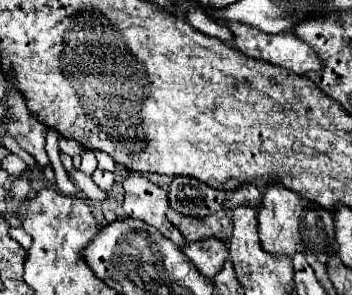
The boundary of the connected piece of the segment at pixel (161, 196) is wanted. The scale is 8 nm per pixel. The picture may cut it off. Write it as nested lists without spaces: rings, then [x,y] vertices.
[[[132,172],[124,182],[124,192],[126,196],[122,208],[128,218],[136,218],[154,226],[164,238],[174,242],[176,248],[182,248],[186,244],[182,234],[178,234],[178,230],[174,230],[174,226],[170,226],[170,222],[166,220],[166,210],[170,208],[166,190],[146,180],[142,174]]]

